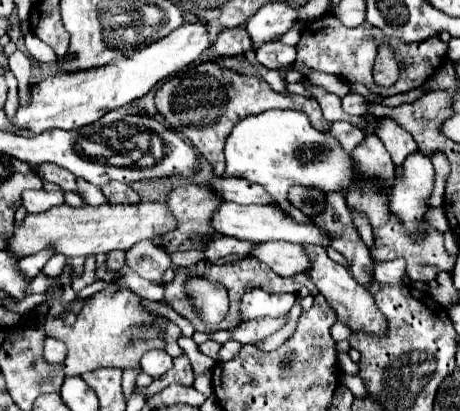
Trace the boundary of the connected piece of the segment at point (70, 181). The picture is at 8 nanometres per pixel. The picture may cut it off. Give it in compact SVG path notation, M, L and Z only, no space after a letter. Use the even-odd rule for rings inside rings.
M44 162L44 164L38 164L34 168L34 172L44 180L44 182L52 182L52 184L58 184L60 188L64 190L72 190L72 192L78 192L76 188L76 176L68 174L68 170L56 166L56 164L50 164L50 162Z

